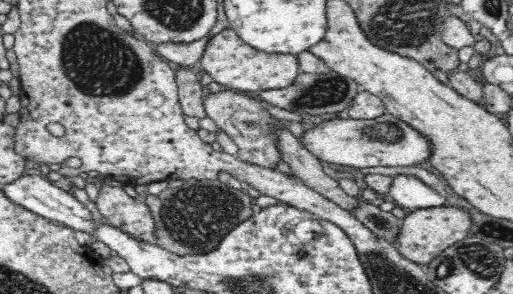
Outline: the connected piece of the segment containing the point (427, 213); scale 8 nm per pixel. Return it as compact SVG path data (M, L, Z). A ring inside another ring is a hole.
M440 205L440 207L412 210L403 218L402 231L398 235L396 249L404 258L426 267L444 249L464 239L470 233L470 229L472 229L472 220L466 208Z

